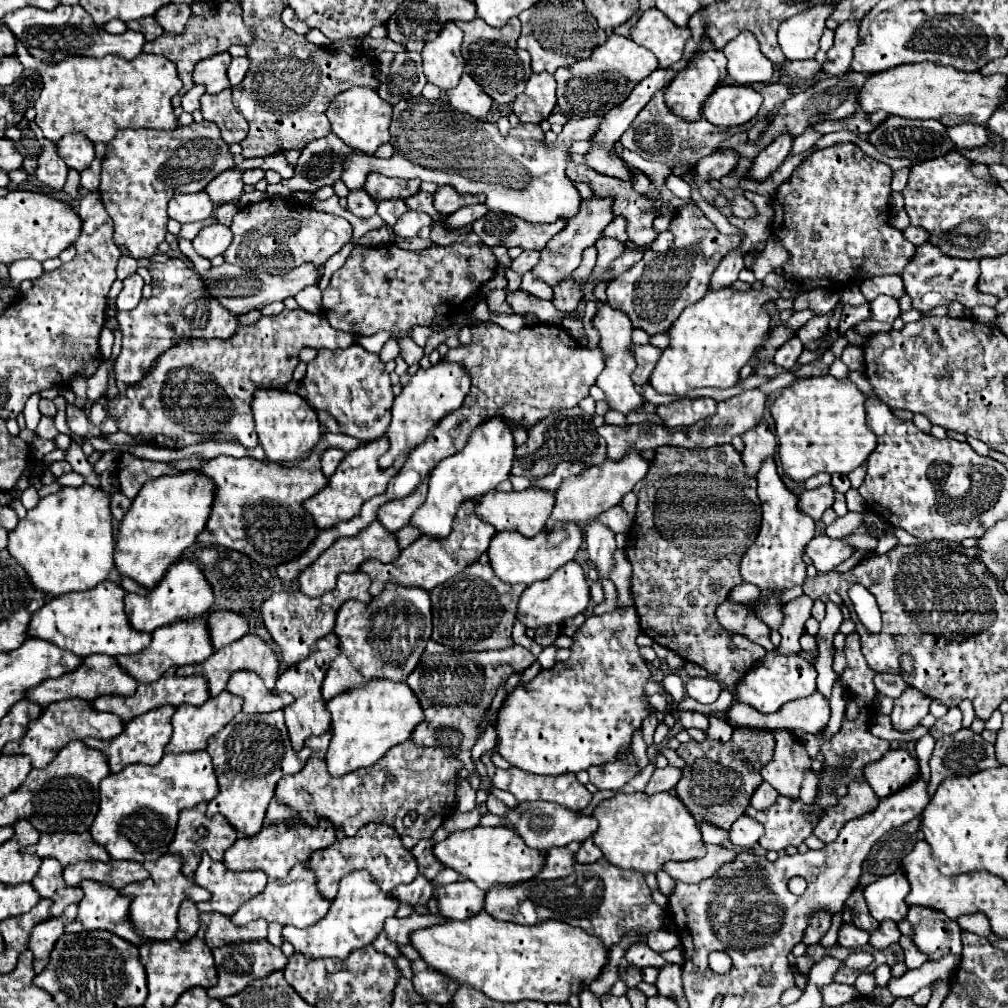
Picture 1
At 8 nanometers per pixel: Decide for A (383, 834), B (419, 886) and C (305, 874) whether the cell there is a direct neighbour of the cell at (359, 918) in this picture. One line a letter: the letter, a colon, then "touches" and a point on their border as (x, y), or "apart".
A: touches (368, 873)
B: touches (396, 897)
C: touches (313, 923)

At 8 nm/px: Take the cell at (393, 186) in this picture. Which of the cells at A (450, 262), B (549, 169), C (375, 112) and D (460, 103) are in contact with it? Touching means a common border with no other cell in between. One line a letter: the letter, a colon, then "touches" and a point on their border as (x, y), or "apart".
A: apart
B: touches (390, 176)
C: apart
D: apart

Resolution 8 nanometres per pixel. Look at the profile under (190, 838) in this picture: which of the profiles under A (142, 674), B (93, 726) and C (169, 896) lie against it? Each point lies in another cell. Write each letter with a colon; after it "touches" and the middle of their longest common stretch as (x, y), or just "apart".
A: apart
B: apart
C: touches (182, 864)

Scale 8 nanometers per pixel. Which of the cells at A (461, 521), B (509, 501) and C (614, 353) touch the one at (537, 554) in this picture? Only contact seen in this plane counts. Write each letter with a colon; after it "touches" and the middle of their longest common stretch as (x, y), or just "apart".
A: touches (490, 541)
B: touches (521, 533)
C: apart

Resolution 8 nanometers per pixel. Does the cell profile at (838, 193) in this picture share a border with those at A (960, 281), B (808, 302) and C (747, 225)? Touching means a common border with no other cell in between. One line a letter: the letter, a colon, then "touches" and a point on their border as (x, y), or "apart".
A: touches (909, 261)
B: touches (817, 287)
C: touches (773, 216)

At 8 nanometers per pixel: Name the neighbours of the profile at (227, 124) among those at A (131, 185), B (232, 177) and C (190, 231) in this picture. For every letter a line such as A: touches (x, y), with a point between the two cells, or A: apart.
A: touches (218, 129)
B: apart
C: apart

